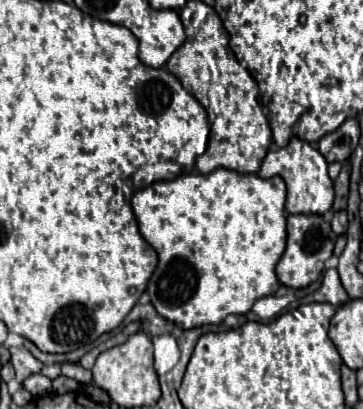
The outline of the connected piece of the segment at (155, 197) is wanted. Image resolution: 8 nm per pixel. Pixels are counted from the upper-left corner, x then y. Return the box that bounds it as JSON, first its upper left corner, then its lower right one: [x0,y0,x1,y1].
[132,168,286,330]

